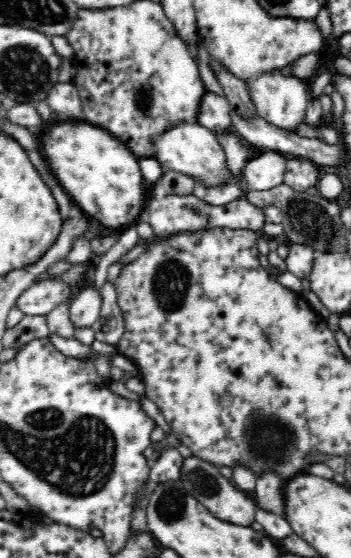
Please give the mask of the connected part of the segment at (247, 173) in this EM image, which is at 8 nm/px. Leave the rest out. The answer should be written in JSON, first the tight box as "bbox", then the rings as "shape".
{"bbox":[241,150,286,191],"shape":[[[270,150],[248,160],[241,174],[245,190],[264,191],[282,185],[286,162],[281,153]]]}

